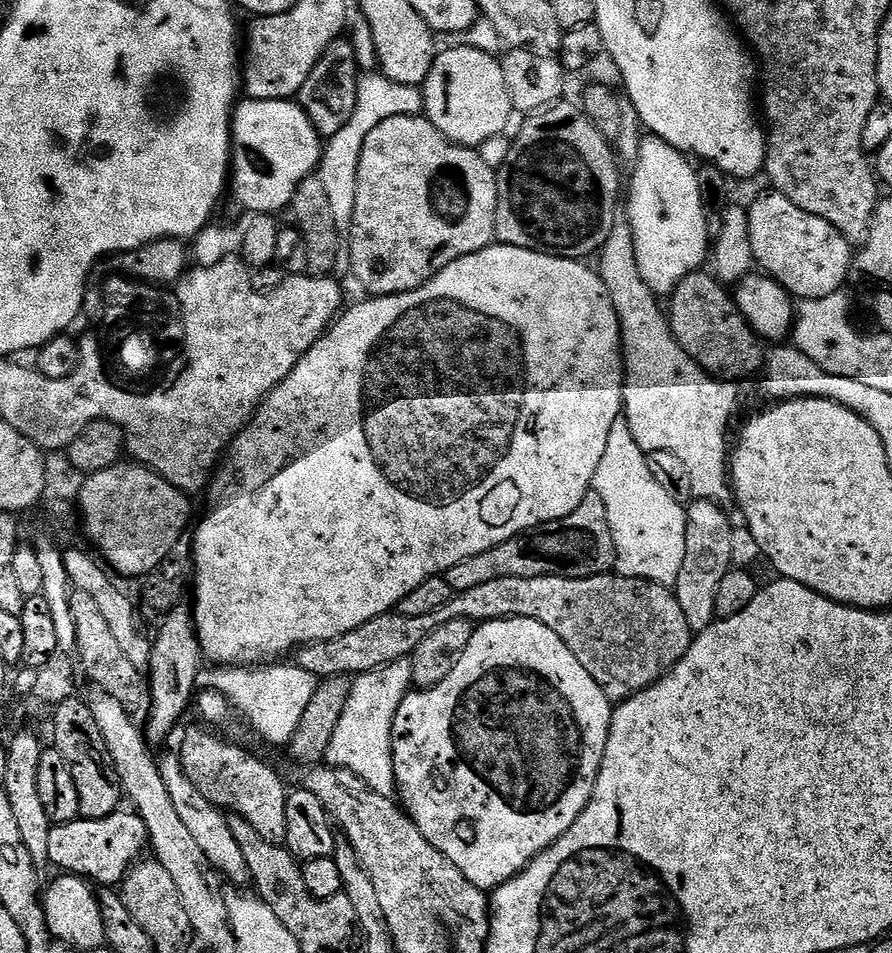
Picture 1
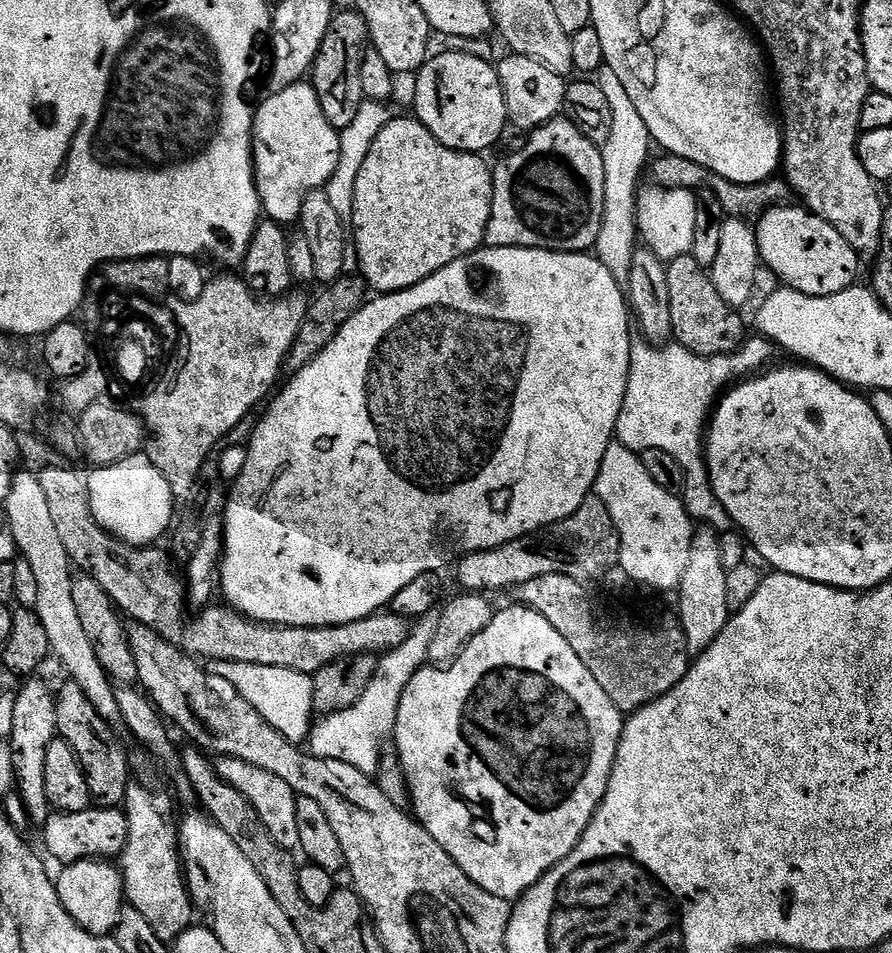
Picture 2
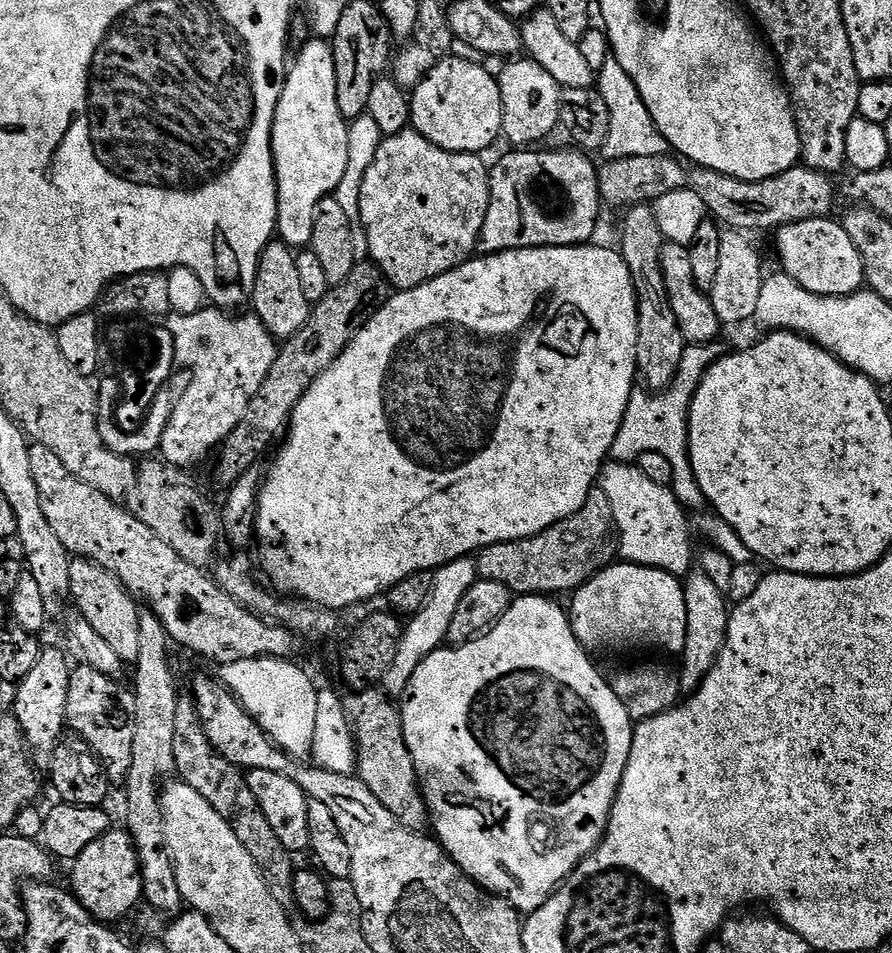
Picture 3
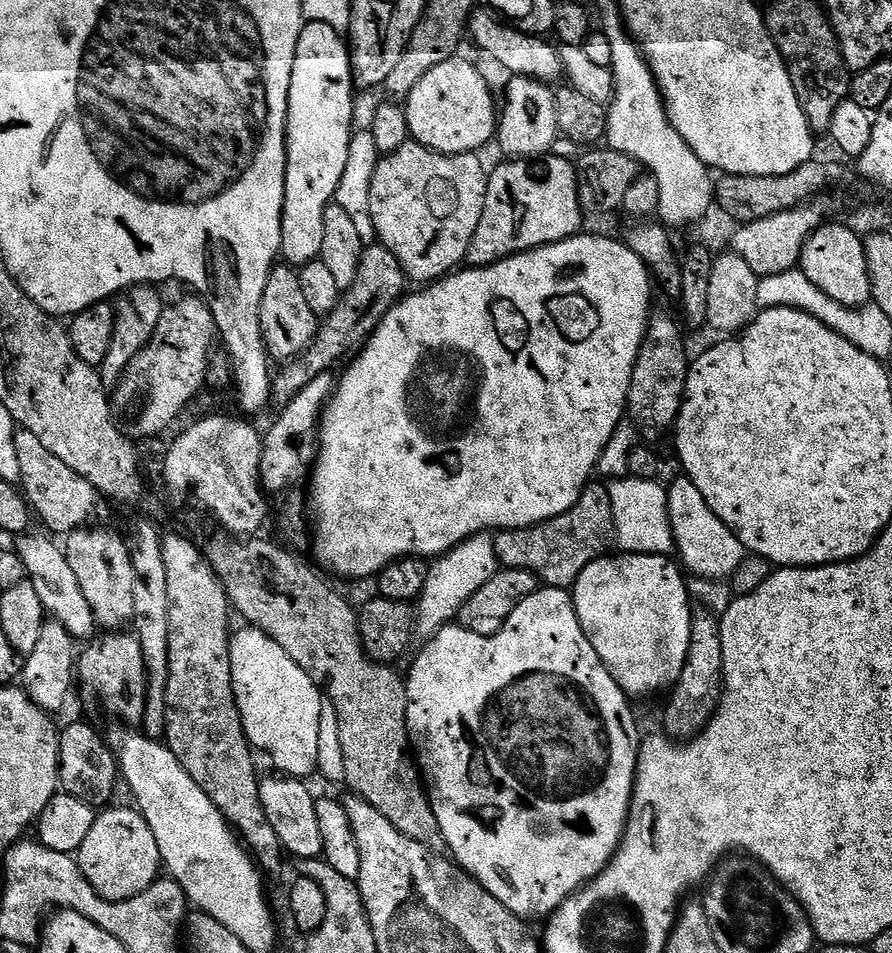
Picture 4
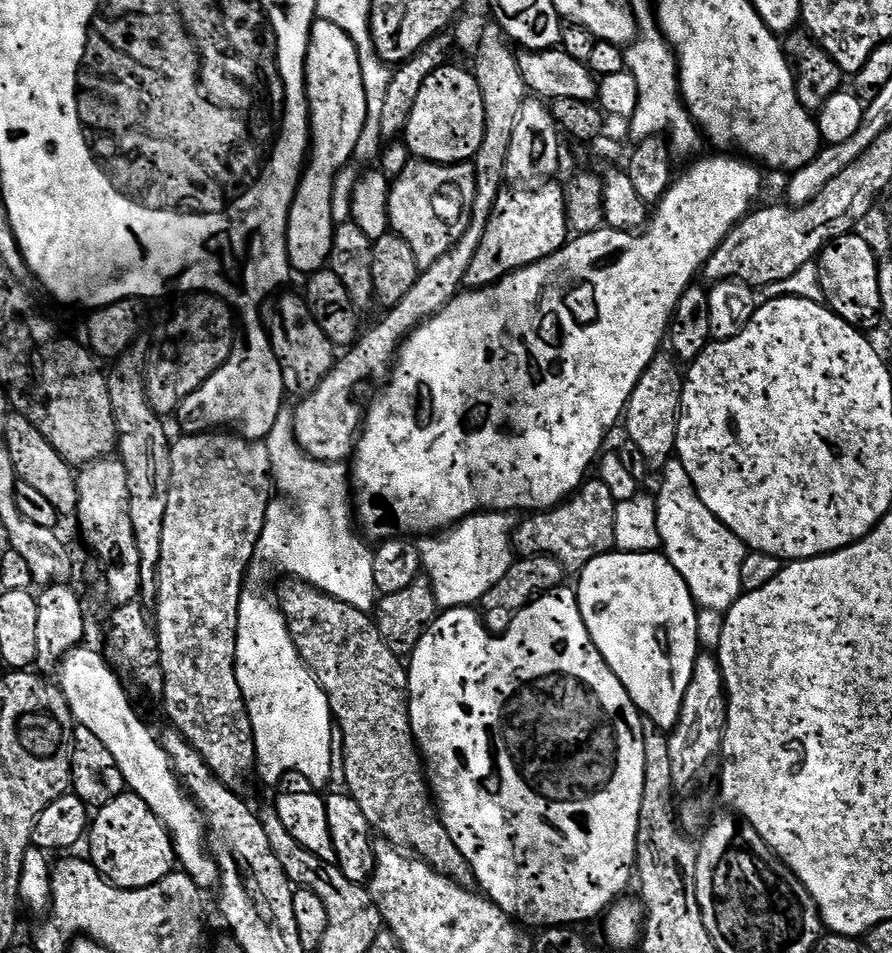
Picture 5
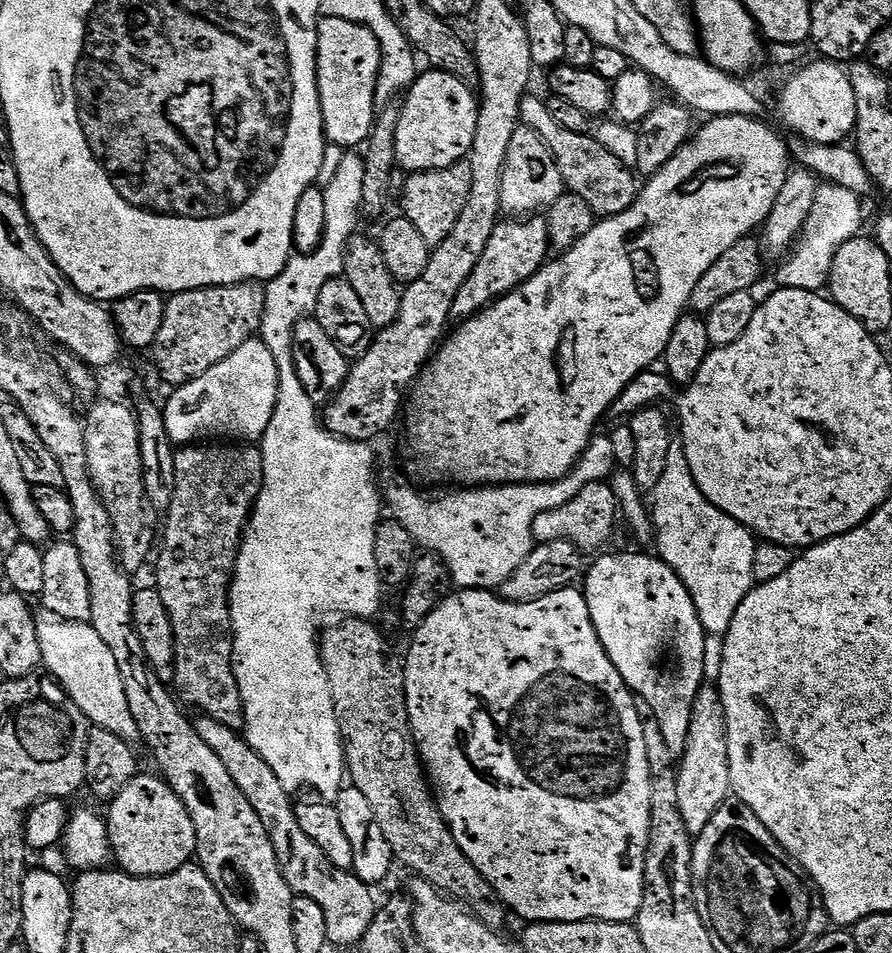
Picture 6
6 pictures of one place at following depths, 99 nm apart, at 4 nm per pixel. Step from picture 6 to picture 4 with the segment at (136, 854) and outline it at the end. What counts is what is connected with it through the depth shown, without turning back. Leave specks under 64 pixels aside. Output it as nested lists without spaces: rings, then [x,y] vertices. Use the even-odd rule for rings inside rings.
[[[109,807],[97,815],[94,826],[90,826],[90,834],[86,834],[86,842],[82,842],[80,851],[75,853],[86,882],[90,882],[96,893],[110,902],[122,902],[142,894],[151,884],[156,883],[162,872],[158,842],[154,842],[154,830],[150,830],[146,818],[135,807],[116,807]]]

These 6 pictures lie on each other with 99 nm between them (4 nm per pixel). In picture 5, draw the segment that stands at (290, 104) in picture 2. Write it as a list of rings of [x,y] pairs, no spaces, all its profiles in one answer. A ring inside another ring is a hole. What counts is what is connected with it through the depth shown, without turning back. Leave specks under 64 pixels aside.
[[[317,18],[312,23],[312,33],[306,54],[304,81],[308,91],[308,123],[310,125],[310,151],[303,172],[300,173],[300,184],[290,206],[288,229],[286,230],[286,250],[288,267],[293,273],[311,274],[321,271],[330,258],[334,246],[334,234],[337,221],[332,216],[334,202],[334,182],[336,175],[349,167],[355,157],[358,138],[362,136],[362,126],[366,124],[366,86],[362,86],[362,66],[356,43],[346,34],[346,30]]]

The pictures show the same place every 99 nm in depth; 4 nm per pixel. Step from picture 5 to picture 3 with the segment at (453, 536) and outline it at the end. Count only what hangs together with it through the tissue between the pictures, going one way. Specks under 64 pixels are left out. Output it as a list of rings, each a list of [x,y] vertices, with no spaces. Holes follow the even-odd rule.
[[[467,556],[435,569],[430,598],[426,602],[426,606],[422,606],[422,610],[418,610],[415,616],[403,625],[398,654],[394,654],[394,662],[390,666],[390,670],[386,670],[382,681],[385,693],[404,693],[406,686],[410,686],[410,678],[414,678],[414,670],[418,670],[421,662],[447,641],[450,618],[454,618],[454,610],[458,610],[458,602],[462,602],[466,590],[470,590],[470,586],[474,586],[476,579],[478,579],[476,561]]]

